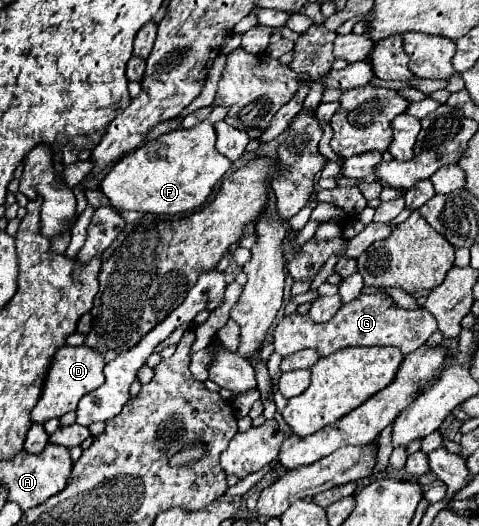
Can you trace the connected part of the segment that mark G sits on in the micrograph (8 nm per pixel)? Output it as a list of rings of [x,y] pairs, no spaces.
[[[361,294],[353,302],[343,304],[339,312],[325,324],[317,324],[309,316],[301,314],[285,316],[277,322],[273,338],[275,352],[279,352],[281,356],[289,356],[305,348],[315,348],[321,356],[329,356],[339,348],[347,346],[395,346],[403,354],[409,354],[417,350],[421,344],[425,344],[435,330],[437,320],[425,308],[403,310],[383,294]]]

